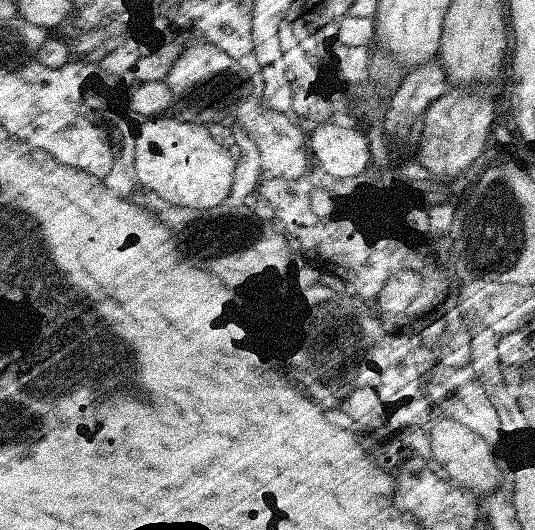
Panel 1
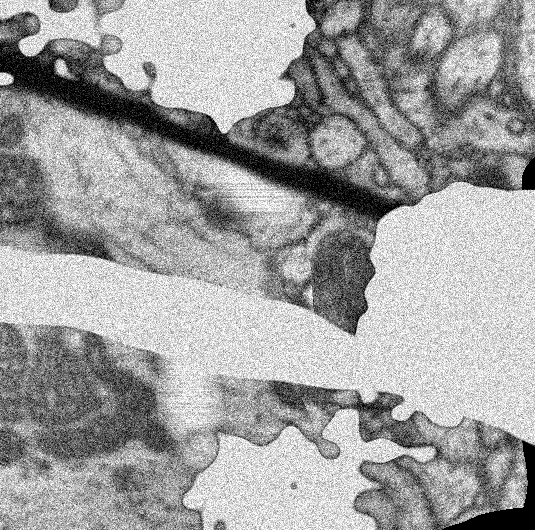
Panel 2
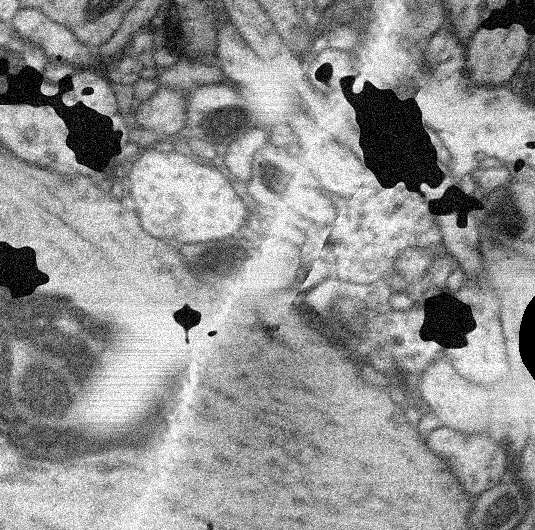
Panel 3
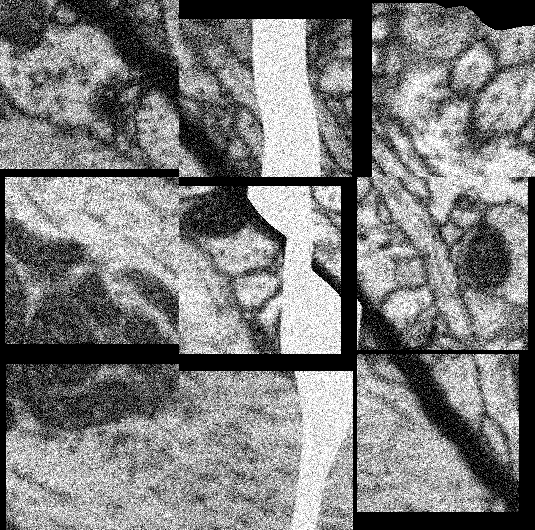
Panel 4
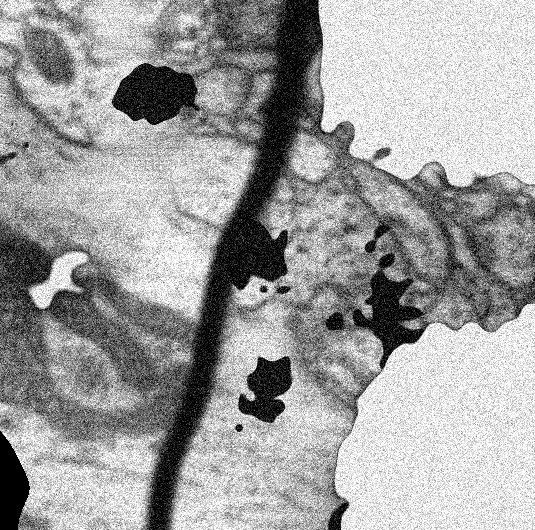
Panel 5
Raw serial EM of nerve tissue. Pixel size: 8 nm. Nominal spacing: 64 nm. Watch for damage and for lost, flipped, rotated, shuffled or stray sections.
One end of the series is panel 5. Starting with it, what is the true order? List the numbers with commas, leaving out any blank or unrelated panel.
5, 3, 4, 2, 1

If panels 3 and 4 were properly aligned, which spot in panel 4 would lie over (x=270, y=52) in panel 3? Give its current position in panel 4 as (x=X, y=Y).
(x=221, y=64)

